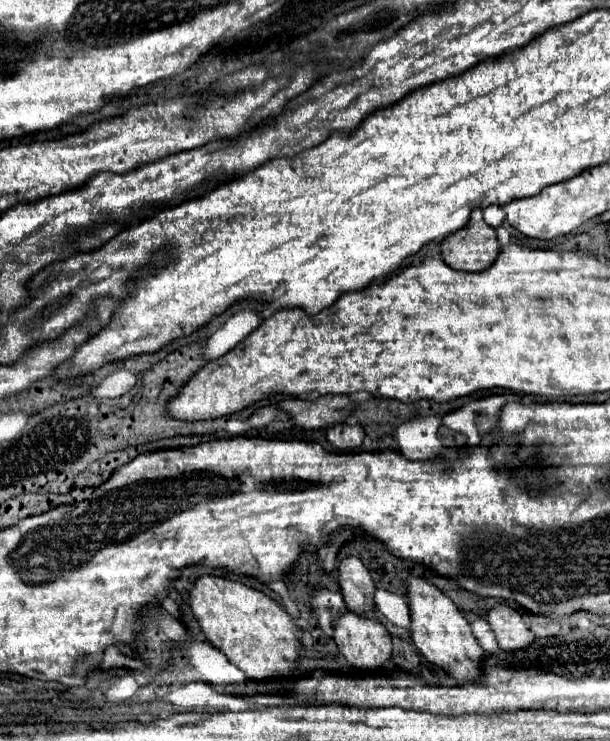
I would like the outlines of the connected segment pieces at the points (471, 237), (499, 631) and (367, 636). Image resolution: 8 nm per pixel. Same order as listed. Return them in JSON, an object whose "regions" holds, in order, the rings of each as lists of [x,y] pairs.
{"regions":[[[[475,208],[467,226],[443,240],[441,254],[443,260],[455,270],[483,272],[497,260],[497,232],[483,220],[481,210]]],[[[507,604],[495,606],[487,614],[487,622],[491,624],[491,630],[495,632],[497,642],[505,652],[525,650],[535,642],[535,634],[523,622],[521,614]]],[[[345,612],[341,618],[335,620],[333,640],[339,648],[339,652],[345,656],[347,664],[359,672],[379,672],[385,668],[387,662],[391,662],[391,656],[393,656],[391,636],[387,634],[385,626],[377,620],[363,618],[363,616],[357,616],[353,612]]]]}

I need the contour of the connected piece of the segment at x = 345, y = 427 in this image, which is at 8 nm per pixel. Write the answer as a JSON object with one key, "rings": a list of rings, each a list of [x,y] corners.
{"rings":[[[333,424],[327,430],[327,440],[339,450],[355,450],[363,444],[365,432],[361,424]]]}

